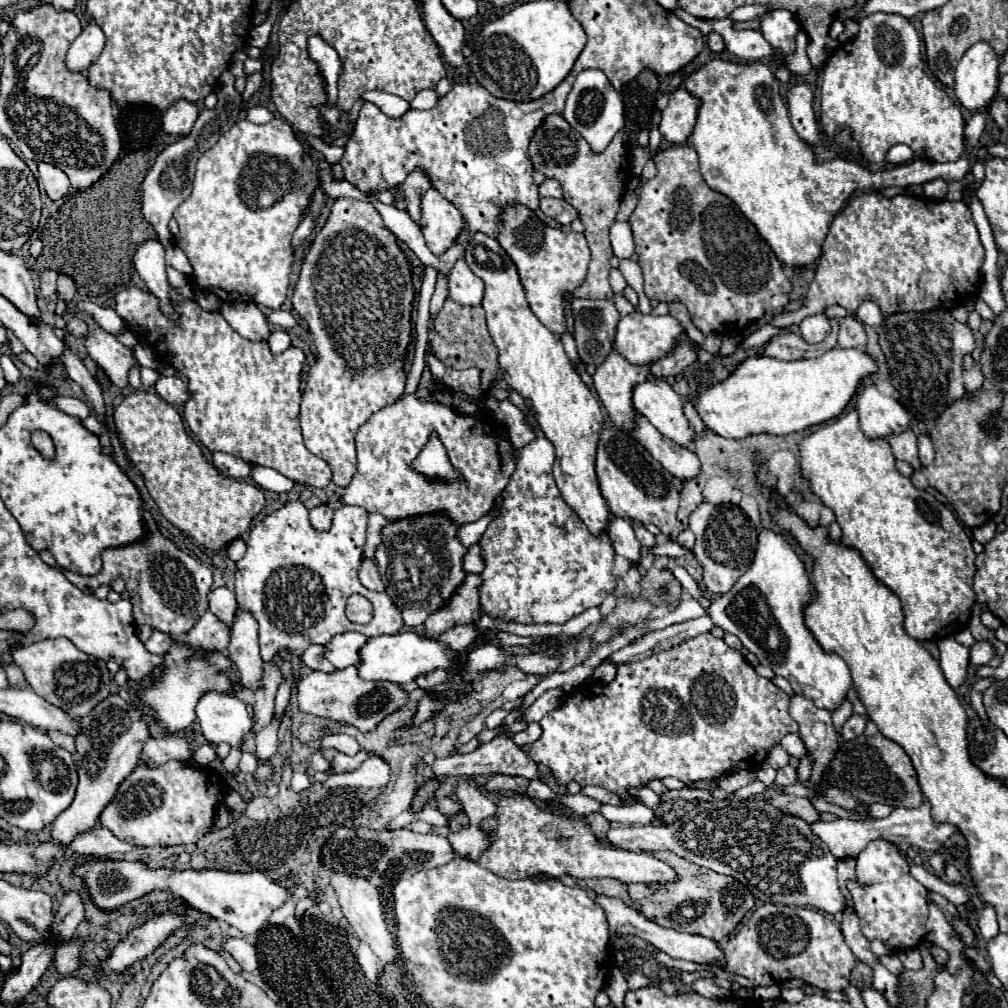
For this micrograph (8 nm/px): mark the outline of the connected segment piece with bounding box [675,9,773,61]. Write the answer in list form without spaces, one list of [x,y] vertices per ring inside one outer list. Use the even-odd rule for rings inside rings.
[[[675,9],[675,15],[679,19],[683,19],[687,25],[699,29],[703,35],[709,33],[719,33],[725,41],[725,49],[733,55],[737,55],[739,59],[745,61],[759,61],[765,55],[773,55],[771,45],[763,39],[763,35],[759,31],[751,31],[751,29],[735,29],[733,27],[733,19],[719,19],[719,21],[709,21],[709,19],[699,19],[693,17],[691,13],[683,11],[683,9]]]

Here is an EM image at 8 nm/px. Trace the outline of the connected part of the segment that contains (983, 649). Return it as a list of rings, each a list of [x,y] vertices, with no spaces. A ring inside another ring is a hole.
[[[975,643],[973,647],[971,647],[971,651],[969,651],[969,663],[971,665],[987,665],[991,659],[993,659],[993,655],[995,655],[995,649],[989,645],[989,643]]]

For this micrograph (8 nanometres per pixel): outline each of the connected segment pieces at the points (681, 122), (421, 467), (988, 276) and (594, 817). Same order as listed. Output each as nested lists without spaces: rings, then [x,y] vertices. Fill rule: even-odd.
[[[683,87],[675,89],[669,97],[669,105],[663,111],[659,131],[669,143],[685,143],[693,133],[699,101]]]
[[[431,433],[429,441],[425,443],[421,453],[413,461],[413,471],[425,475],[427,479],[449,479],[449,483],[461,479],[459,471],[451,465],[447,451],[443,451],[443,449],[445,447],[443,447],[441,439],[437,437],[437,433]],[[429,447],[433,447],[433,449],[429,449]],[[435,447],[441,447],[441,451],[435,451]],[[421,459],[433,459],[433,461],[421,461]]]
[[[975,193],[971,195],[971,201],[969,201],[969,209],[973,213],[973,219],[977,223],[977,229],[979,229],[979,235],[981,235],[981,243],[985,247],[985,263],[983,263],[983,287],[981,287],[981,299],[993,309],[995,315],[1003,313],[1005,311],[1005,299],[1001,295],[1001,289],[999,289],[999,267],[997,267],[997,255],[999,255],[999,249],[995,245],[995,237],[993,237],[993,231],[991,231],[991,225],[987,221],[987,215],[983,211],[983,205],[981,201],[975,197]]]
[[[591,813],[587,819],[589,819],[589,823],[591,823],[591,827],[593,827],[595,835],[597,835],[605,845],[609,845],[609,843],[605,841],[605,831],[611,827],[611,825],[609,825],[609,821],[607,821],[603,815],[599,815],[599,813]]]

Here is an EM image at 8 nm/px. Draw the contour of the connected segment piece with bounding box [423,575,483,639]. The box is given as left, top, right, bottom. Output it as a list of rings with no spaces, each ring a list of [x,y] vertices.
[[[467,575],[463,587],[459,587],[459,595],[451,599],[451,607],[437,611],[423,623],[425,637],[437,639],[441,633],[457,625],[473,623],[477,619],[477,613],[481,613],[481,601],[479,601],[481,583],[483,583],[481,575]]]

